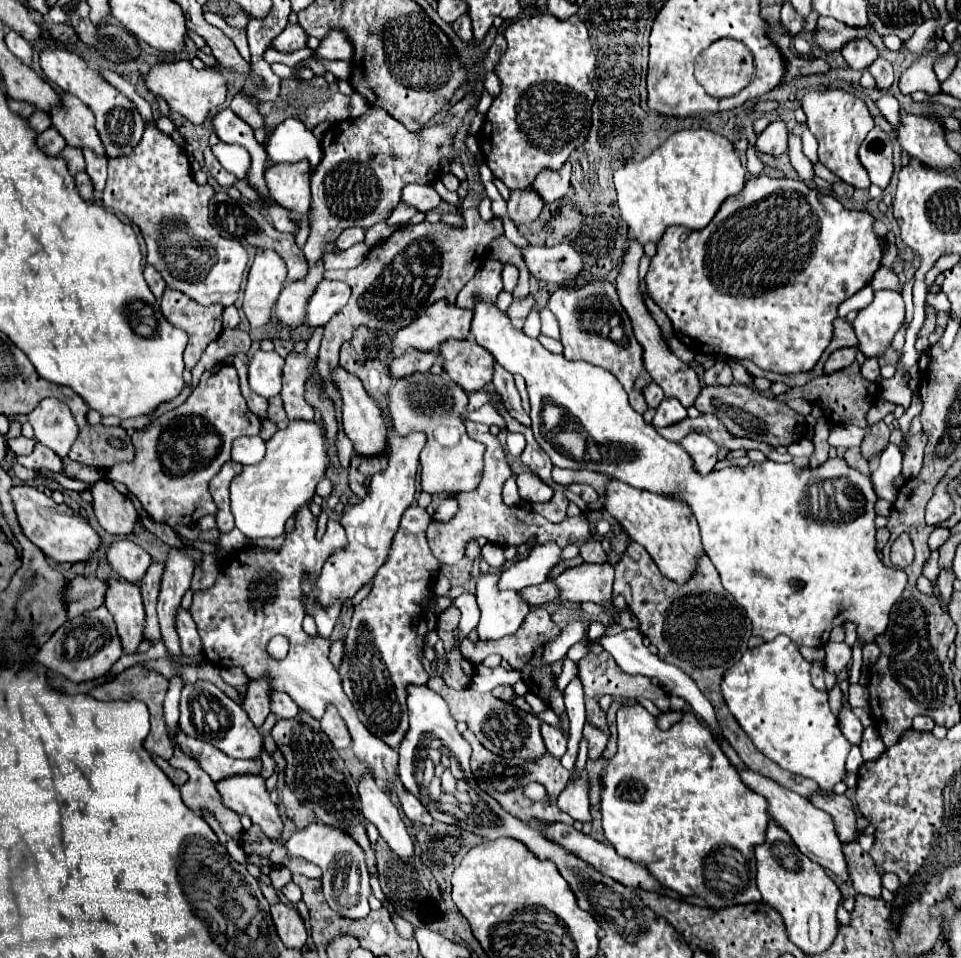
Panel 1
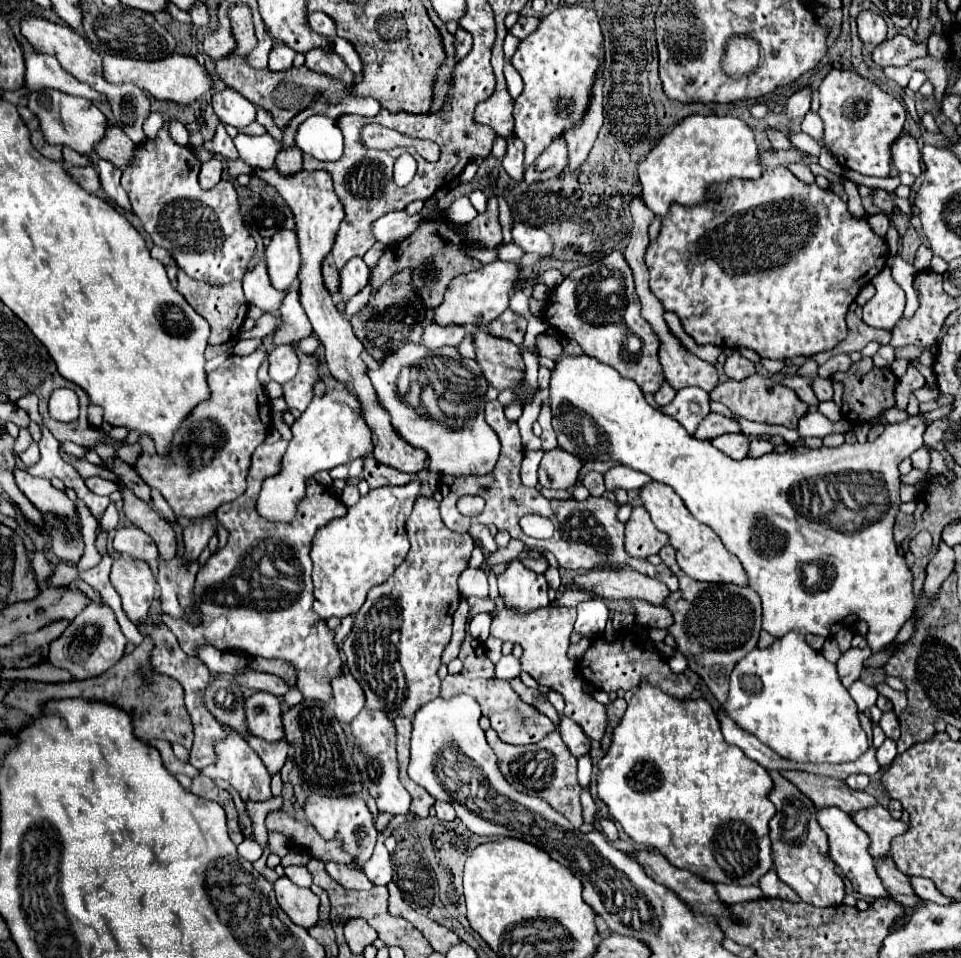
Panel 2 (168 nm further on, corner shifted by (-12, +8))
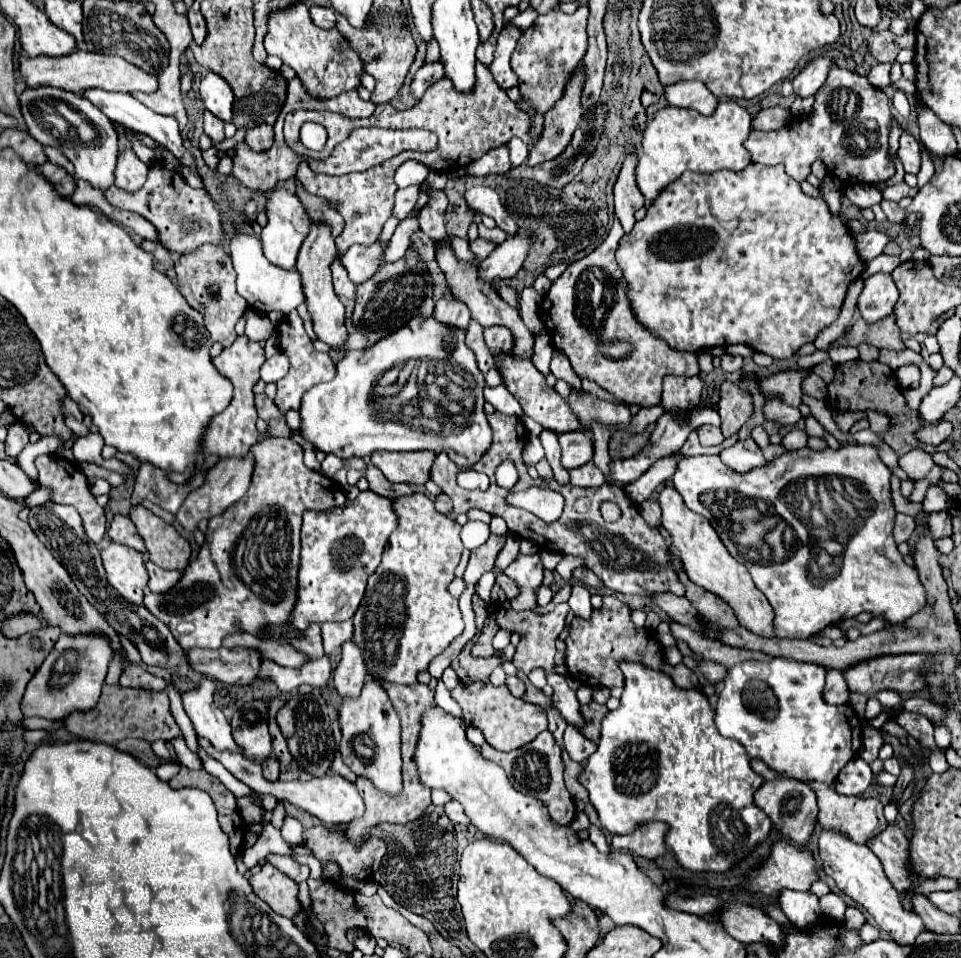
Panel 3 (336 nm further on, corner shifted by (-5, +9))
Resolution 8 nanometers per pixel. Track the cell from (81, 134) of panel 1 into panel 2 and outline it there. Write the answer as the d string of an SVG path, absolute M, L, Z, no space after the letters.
M108 120L108 130L104 132L102 140L94 144L94 152L100 158L112 162L116 168L122 170L128 164L128 160L132 158L132 146L134 146L134 142L118 126L114 126Z

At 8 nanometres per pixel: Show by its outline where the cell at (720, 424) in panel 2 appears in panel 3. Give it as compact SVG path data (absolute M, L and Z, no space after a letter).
M703 425L699 427L699 441L701 445L705 447L711 447L711 445L721 445L723 443L723 433L719 427L713 427L713 425Z

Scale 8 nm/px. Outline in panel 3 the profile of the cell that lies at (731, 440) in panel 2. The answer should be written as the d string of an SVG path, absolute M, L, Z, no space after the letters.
M749 437L745 441L737 441L733 447L721 451L721 461L737 471L737 473L749 473L757 467L765 467L767 465L767 459L763 457L761 449L757 447L757 443Z

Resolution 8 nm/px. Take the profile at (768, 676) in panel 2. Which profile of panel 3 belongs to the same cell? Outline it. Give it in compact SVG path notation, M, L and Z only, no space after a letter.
M775 657L765 667L757 661L743 661L727 671L725 687L715 707L715 723L723 737L737 739L745 745L751 759L763 761L775 773L795 781L819 781L833 785L839 771L859 755L861 721L849 705L827 705L821 697L825 685L825 669L815 663L799 663L787 657Z

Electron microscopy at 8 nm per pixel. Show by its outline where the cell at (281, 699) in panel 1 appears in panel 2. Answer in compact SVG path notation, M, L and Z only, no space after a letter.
M250 668L246 670L244 676L238 676L238 682L250 690L264 690L274 696L284 696L290 690L290 686L282 678L266 672L254 672Z

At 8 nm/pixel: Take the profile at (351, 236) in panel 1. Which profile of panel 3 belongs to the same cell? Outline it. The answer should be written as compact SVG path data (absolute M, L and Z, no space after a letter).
M411 185L411 187L405 187L405 189L397 189L393 215L403 221L407 217L407 213L415 207L417 199L419 199L419 187L417 185Z

